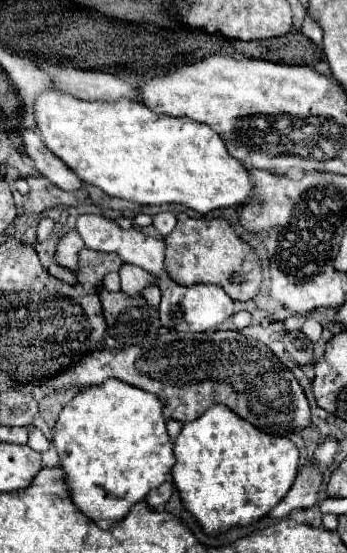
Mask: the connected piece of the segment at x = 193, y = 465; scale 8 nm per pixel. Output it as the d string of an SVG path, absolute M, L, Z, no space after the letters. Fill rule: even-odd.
M214 405L198 417L198 421L182 425L180 435L174 441L174 453L176 465L172 469L172 477L180 499L208 535L216 535L234 525L248 525L252 519L266 515L290 491L298 471L298 447L288 437L272 437L254 429L254 425L242 421L236 413L230 413L226 405Z

